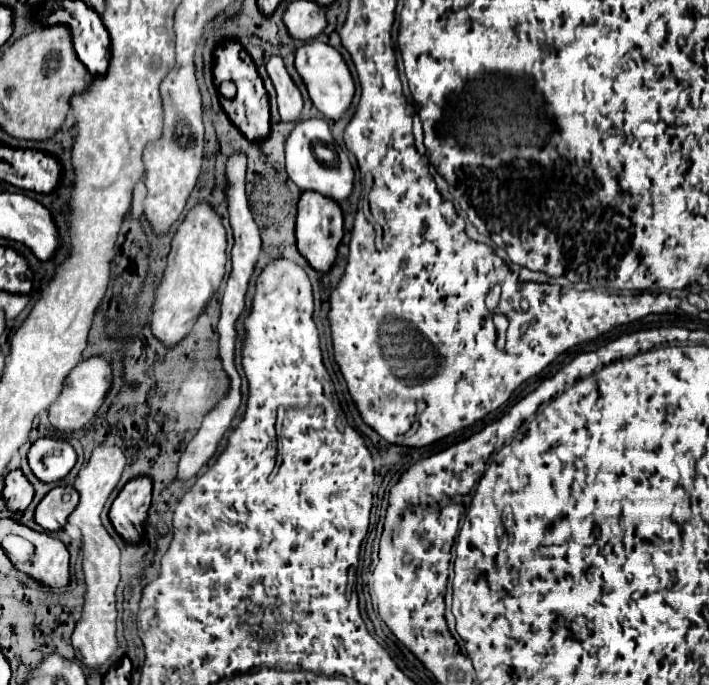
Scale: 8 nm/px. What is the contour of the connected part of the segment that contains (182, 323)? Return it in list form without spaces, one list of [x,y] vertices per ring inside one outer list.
[[[201,201],[189,209],[177,227],[171,241],[171,253],[167,257],[167,269],[157,287],[151,331],[159,341],[175,345],[191,331],[197,317],[223,281],[225,263],[225,227],[221,223],[221,215],[215,211],[211,201]]]

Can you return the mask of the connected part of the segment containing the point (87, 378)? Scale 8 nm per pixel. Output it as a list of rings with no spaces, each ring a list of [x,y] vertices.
[[[91,357],[87,361],[81,361],[65,379],[63,383],[63,391],[57,397],[57,401],[51,405],[49,409],[49,421],[57,431],[63,433],[71,433],[71,431],[79,431],[83,429],[99,411],[99,407],[103,405],[105,393],[111,387],[111,367],[103,357]]]

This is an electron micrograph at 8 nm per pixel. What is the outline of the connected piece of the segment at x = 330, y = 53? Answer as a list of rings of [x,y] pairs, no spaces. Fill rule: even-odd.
[[[323,41],[307,43],[307,45],[299,47],[295,53],[295,69],[301,75],[301,79],[305,81],[313,105],[327,119],[331,119],[331,121],[341,119],[343,113],[349,109],[353,95],[355,95],[355,81],[351,77],[351,71],[345,65],[341,53]]]

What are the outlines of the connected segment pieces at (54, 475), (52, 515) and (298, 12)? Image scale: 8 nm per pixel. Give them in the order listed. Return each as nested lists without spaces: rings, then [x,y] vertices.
[[[39,439],[31,445],[27,459],[37,479],[41,479],[43,483],[53,483],[69,475],[69,471],[75,467],[77,453],[65,441]]]
[[[69,485],[55,487],[39,503],[35,511],[35,521],[49,533],[59,531],[67,523],[67,517],[73,513],[77,503],[79,503],[79,493],[73,487]]]
[[[295,1],[287,7],[283,15],[285,27],[295,39],[315,39],[327,29],[325,9],[315,1]]]

